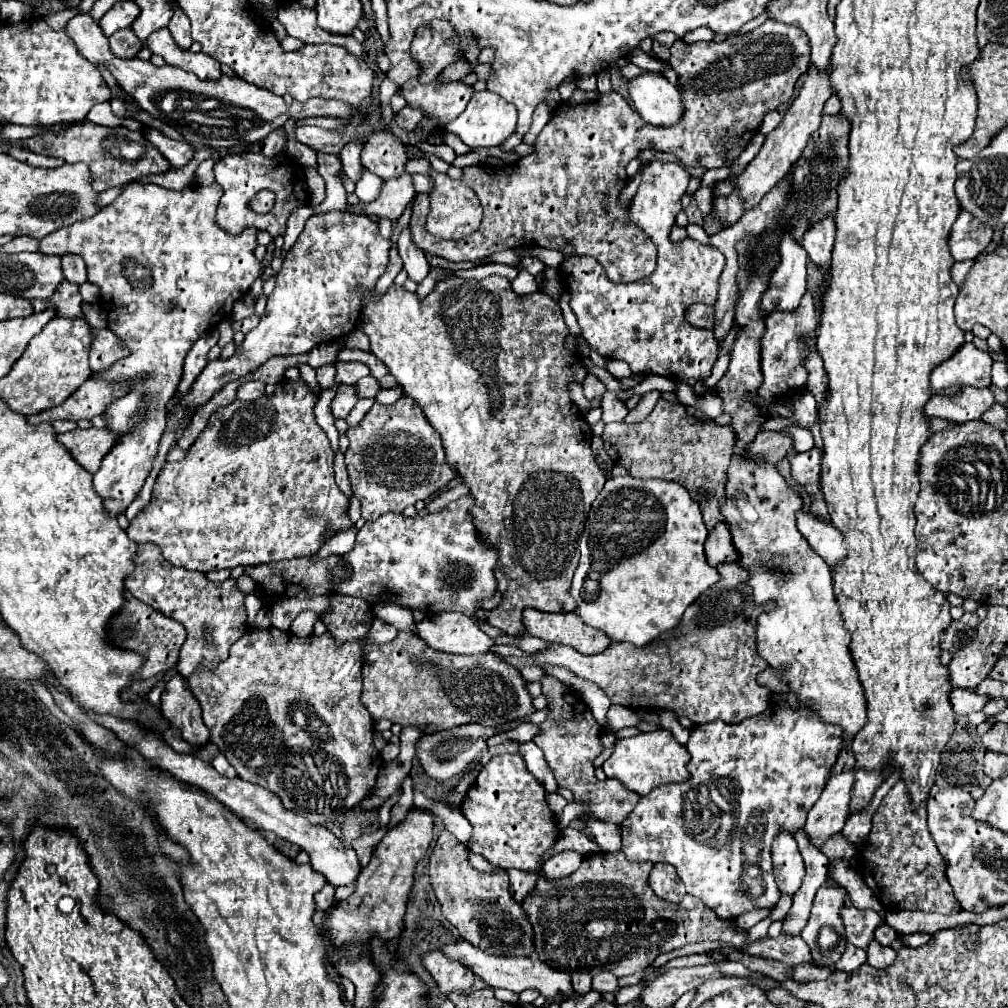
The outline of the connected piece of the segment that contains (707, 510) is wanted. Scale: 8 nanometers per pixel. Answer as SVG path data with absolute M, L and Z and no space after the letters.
M660 399L654 411L638 425L608 423L602 433L604 449L614 463L622 463L630 475L646 479L664 479L680 483L694 501L700 503L706 529L720 523L720 505L724 501L726 467L736 443L736 435L726 425L716 425L702 411Z

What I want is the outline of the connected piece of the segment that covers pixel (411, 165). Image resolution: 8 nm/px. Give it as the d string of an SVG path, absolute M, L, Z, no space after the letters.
M409 159L405 171L412 174L428 174L431 165L426 159Z

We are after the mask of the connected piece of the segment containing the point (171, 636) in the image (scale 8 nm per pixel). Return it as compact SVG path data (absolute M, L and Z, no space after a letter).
M124 591L124 605L108 623L108 641L114 647L146 655L146 663L142 665L142 669L134 673L136 679L148 679L162 671L170 671L178 663L184 639L186 639L186 629L178 621L162 615L160 611L154 611L146 603L140 603L130 595L130 591Z

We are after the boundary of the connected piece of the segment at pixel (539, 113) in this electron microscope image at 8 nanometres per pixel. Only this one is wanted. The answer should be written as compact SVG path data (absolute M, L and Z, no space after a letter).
M540 103L540 105L536 107L536 111L534 111L534 115L532 115L532 127L530 127L528 133L524 135L524 141L526 141L528 145L534 145L534 143L536 143L536 137L538 137L538 133L542 131L542 127L550 121L550 115L552 115L552 111L550 111L548 105Z

